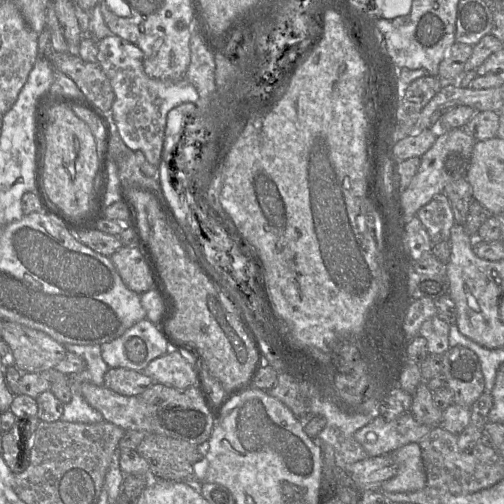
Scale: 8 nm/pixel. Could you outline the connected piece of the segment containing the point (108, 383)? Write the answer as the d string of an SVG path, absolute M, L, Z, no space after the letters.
M109 368L104 375L104 386L124 396L140 396L153 384L141 371L127 368Z

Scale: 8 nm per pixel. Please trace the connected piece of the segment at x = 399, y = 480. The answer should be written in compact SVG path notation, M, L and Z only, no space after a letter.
M419 443L404 445L391 456L396 463L396 475L381 484L382 491L413 492L427 486Z

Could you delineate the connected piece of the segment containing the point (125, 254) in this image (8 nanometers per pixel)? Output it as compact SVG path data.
M122 246L110 256L123 283L141 295L155 288L149 262L149 254L140 246Z

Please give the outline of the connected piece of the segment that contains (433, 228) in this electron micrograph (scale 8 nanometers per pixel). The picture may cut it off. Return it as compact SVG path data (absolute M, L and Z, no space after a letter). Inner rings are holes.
M443 193L434 196L415 216L425 227L433 244L449 240L455 221L449 200Z

